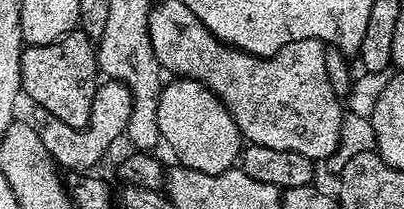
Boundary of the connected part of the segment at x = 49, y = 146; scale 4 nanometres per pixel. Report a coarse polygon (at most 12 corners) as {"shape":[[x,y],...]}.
{"shape":[[106,80],[87,129],[51,111],[27,120],[56,166],[87,173],[128,132],[132,98]]}

